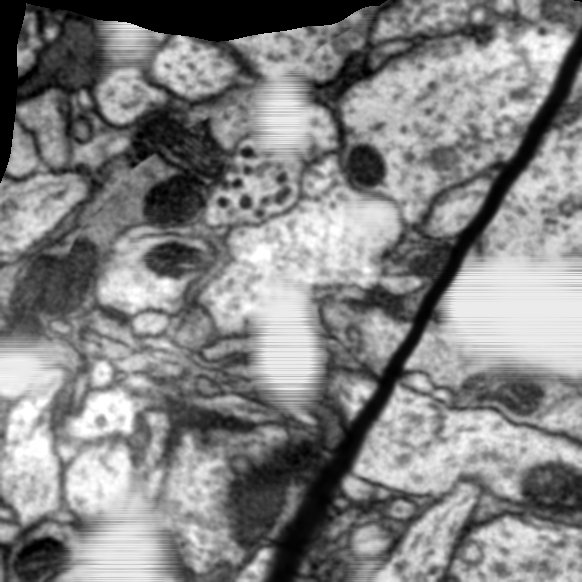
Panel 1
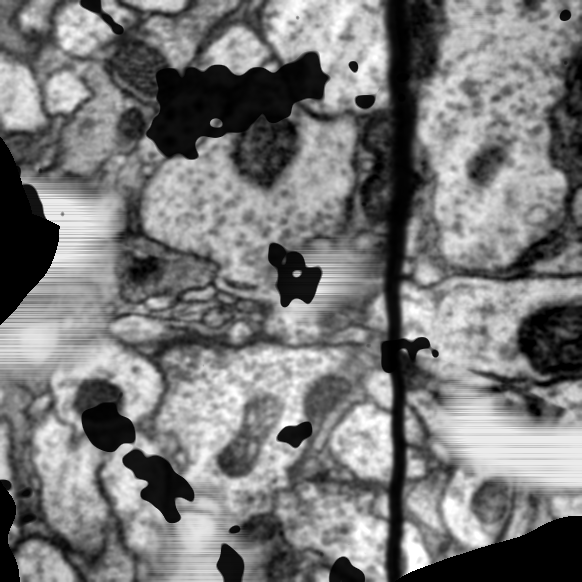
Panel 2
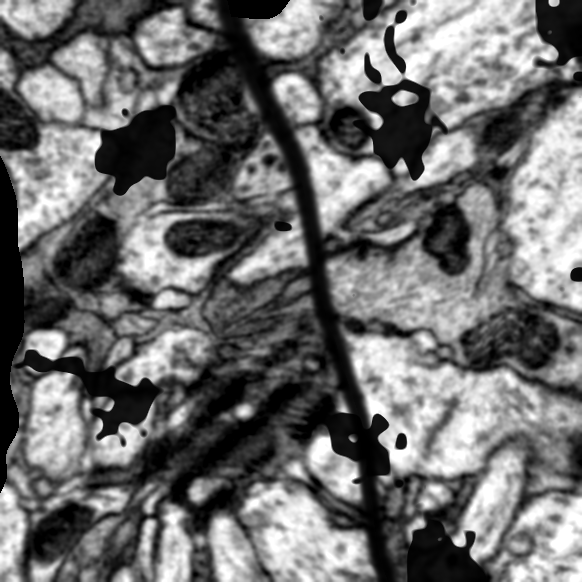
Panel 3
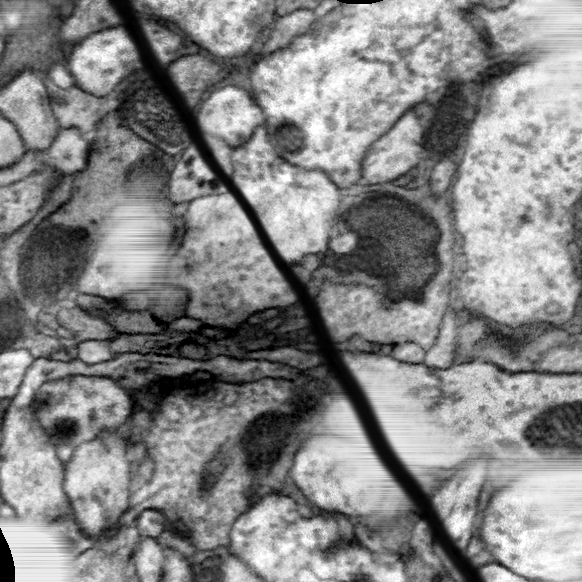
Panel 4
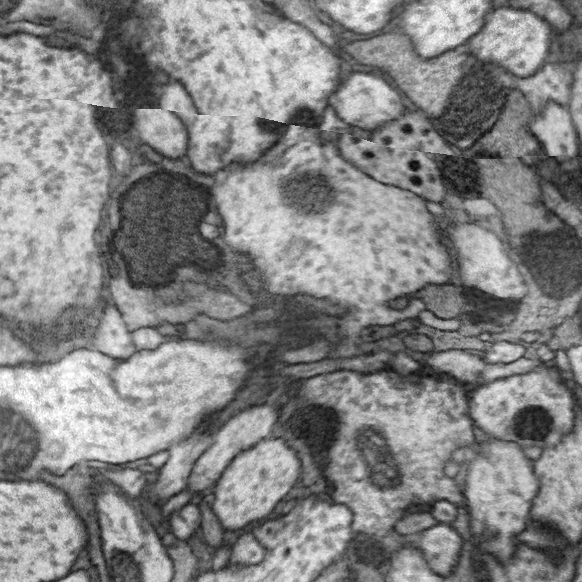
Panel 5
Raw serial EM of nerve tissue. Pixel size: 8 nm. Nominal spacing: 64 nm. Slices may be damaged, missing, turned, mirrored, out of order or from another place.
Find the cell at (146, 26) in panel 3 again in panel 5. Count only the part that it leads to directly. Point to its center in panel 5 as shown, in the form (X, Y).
(517, 39)

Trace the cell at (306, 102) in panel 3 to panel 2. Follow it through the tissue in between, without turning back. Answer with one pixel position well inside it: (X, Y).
(239, 50)

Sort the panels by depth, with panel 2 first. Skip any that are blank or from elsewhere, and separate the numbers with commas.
2, 5, 4, 1, 3

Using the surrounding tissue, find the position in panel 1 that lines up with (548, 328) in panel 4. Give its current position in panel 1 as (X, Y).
(561, 387)

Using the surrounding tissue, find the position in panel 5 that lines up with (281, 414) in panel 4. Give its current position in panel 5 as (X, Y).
(321, 407)

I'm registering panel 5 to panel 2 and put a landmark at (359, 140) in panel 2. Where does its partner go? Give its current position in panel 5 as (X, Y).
(215, 205)

